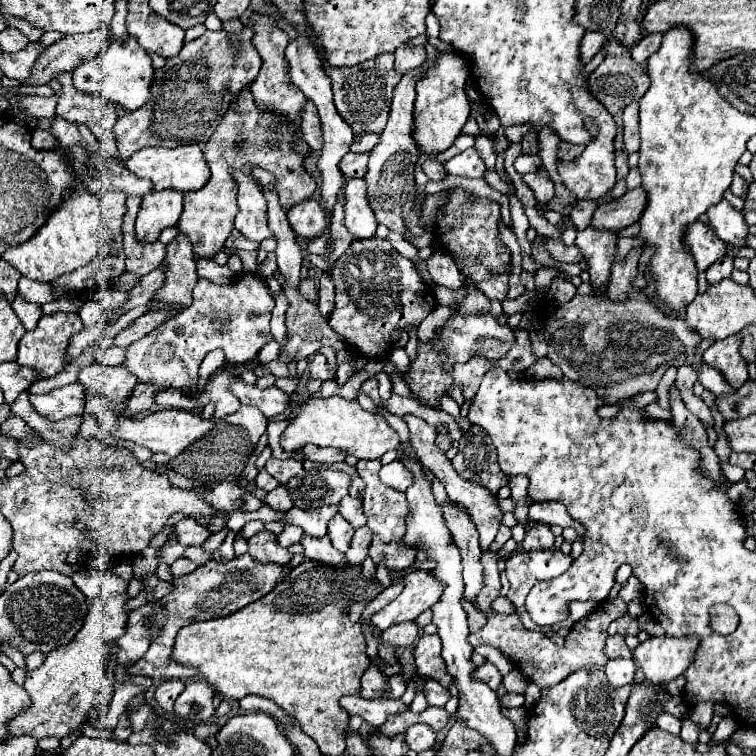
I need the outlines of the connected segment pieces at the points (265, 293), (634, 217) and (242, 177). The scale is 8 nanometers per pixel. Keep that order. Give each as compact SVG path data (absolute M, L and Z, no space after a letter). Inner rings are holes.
M240 273L228 285L216 285L208 279L198 279L194 303L176 313L172 321L164 321L164 325L156 327L156 333L134 341L126 349L124 367L138 381L152 381L152 385L160 385L160 391L172 387L186 395L196 395L196 383L200 383L200 363L214 347L224 349L226 361L242 365L254 361L258 351L272 341L272 309L274 299L266 279L256 273Z
M638 187L618 199L610 199L594 211L590 227L598 231L620 231L638 221L646 205L646 193Z
M232 171L232 177L238 185L238 215L236 215L236 229L252 239L262 241L272 237L272 231L266 223L266 199L258 183L242 171Z

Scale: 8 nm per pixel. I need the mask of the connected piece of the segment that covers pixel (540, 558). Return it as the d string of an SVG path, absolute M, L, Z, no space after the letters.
M560 549L520 551L520 553L510 555L510 559L506 561L506 575L512 585L506 597L516 605L518 615L528 629L541 632L541 627L536 625L524 611L524 601L532 585L564 573L570 567L570 563L572 563L570 555L564 555Z

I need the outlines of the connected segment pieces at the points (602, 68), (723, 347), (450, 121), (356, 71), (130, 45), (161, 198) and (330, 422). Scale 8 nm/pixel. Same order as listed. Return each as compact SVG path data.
M614 35L608 37L608 41L602 47L606 51L604 61L588 75L588 91L608 109L608 113L614 117L616 125L618 125L618 135L614 139L614 147L622 149L622 109L626 105L630 105L632 101L640 101L642 95L648 91L650 87L650 79L646 73L642 73L640 65L630 57L628 49L624 49L620 45L620 41L616 41Z
M732 335L722 341L716 341L708 351L704 351L704 363L712 365L714 369L720 369L728 385L732 385L734 389L744 385L748 379L746 361L740 357L738 347L740 335Z
M438 51L432 65L424 71L422 79L416 83L416 119L414 119L414 139L422 153L440 153L448 149L460 135L466 119L470 117L468 95L464 91L466 79L470 75L468 61L456 51Z
M384 53L380 57L368 59L360 65L354 67L324 67L328 77L332 79L332 91L334 91L334 103L340 113L340 117L352 127L354 131L354 141L360 141L364 133L376 133L380 135L388 113L390 113L390 99L392 91L402 79L402 75L394 69L394 55Z
M124 35L116 39L108 49L98 53L98 57L94 57L92 61L80 61L80 65L76 65L72 81L80 91L102 93L106 99L118 103L124 109L138 109L150 97L152 77L154 77L154 67L148 51L142 49L134 37Z
M152 191L142 197L136 217L136 237L140 241L158 241L164 227L176 225L182 215L180 191Z
M338 395L328 399L312 397L302 403L300 415L280 435L280 445L286 453L296 451L306 443L348 449L348 453L358 459L380 459L386 451L400 447L400 435L386 423L384 417L362 409L358 401L348 401Z

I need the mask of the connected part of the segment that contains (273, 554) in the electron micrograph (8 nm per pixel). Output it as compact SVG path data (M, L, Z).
M266 529L248 539L248 553L256 561L262 561L262 563L268 563L268 561L290 563L290 559L292 559L292 553L278 543L278 537L274 533L270 533Z

